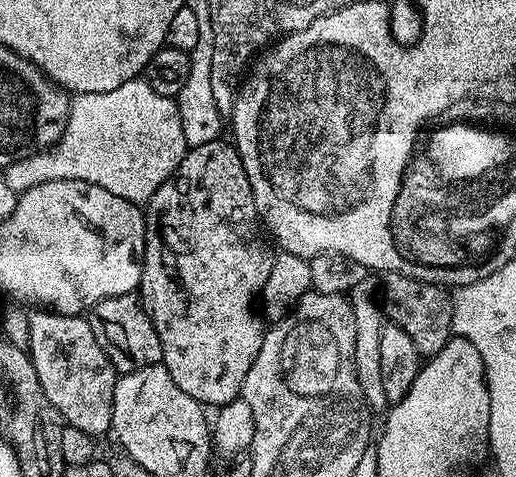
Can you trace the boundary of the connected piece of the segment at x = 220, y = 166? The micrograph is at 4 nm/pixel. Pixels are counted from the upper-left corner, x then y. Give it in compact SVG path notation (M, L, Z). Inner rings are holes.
M211 141L202 143L202 147L188 149L172 179L162 183L153 194L154 205L158 203L162 207L164 223L168 223L168 245L172 255L164 255L166 271L152 273L150 281L146 281L148 285L152 283L152 287L138 290L140 304L154 323L154 331L158 331L165 371L174 383L178 383L178 387L182 387L182 391L186 391L186 395L205 407L219 407L237 400L246 383L246 375L250 375L254 359L258 359L266 332L265 322L258 312L258 298L264 292L274 256L273 246L262 228L260 212L254 203L246 167L242 167L240 152L235 144L228 142L227 145L226 141ZM172 213L200 213L200 217L188 217L188 243L182 243L182 237L176 237L172 229L176 219L186 217ZM172 271L194 271L200 277L174 277Z

